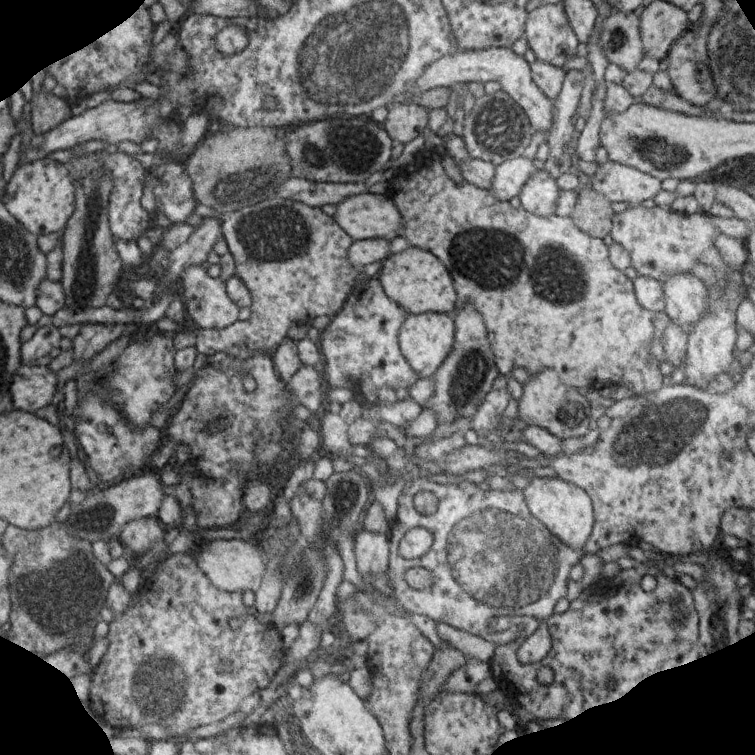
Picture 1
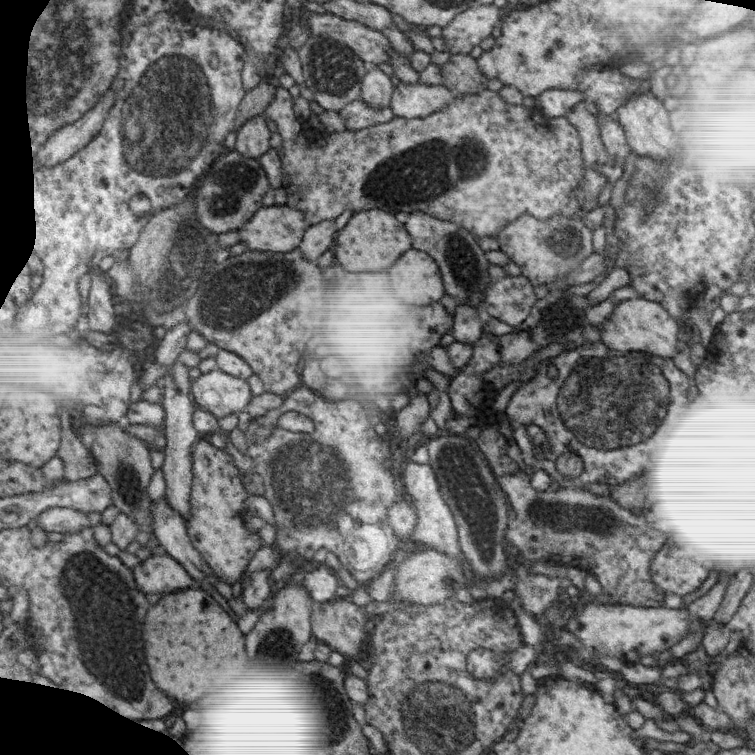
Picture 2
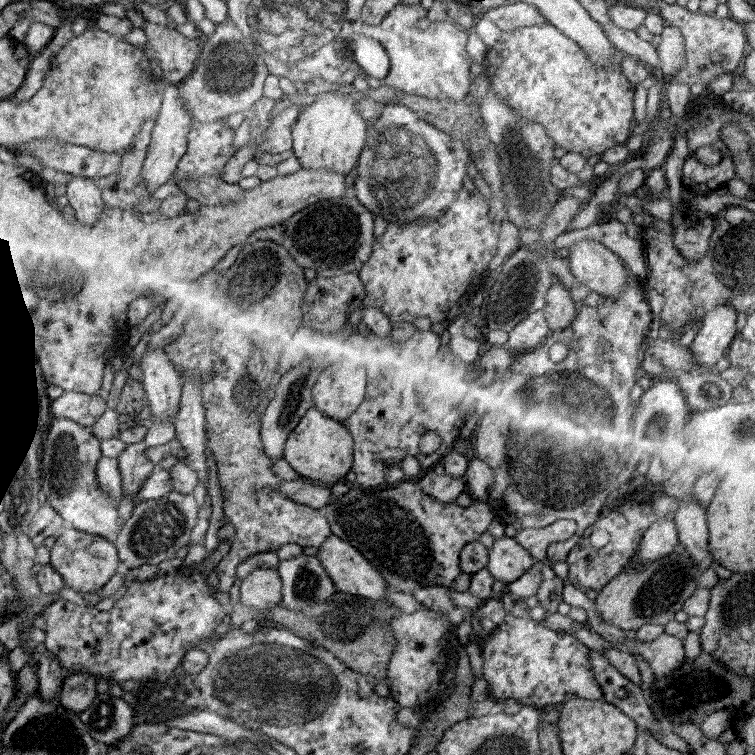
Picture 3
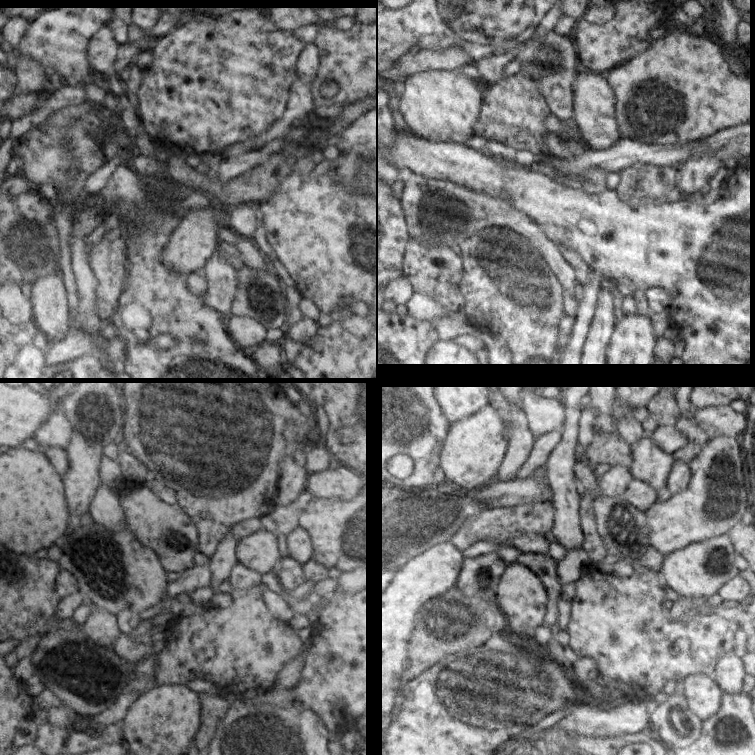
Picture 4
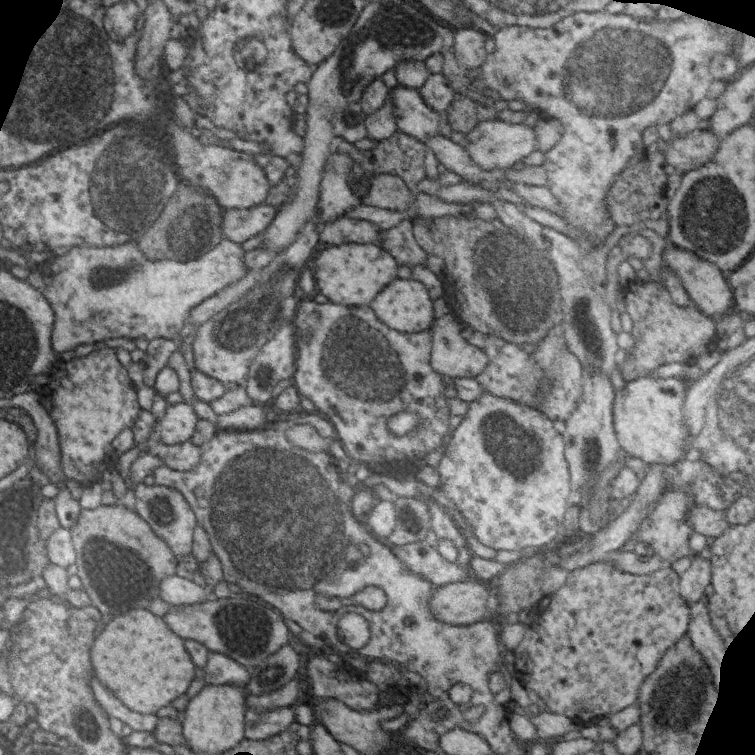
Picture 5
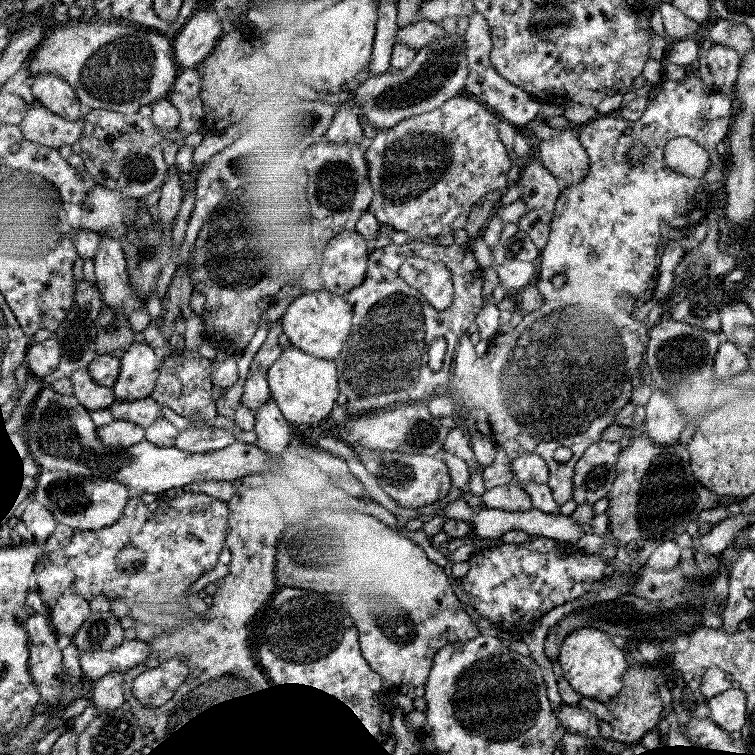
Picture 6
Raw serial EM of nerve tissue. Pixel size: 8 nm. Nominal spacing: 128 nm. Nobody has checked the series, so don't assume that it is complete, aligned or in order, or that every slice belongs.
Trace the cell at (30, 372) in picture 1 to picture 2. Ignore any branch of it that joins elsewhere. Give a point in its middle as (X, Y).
(158, 574)

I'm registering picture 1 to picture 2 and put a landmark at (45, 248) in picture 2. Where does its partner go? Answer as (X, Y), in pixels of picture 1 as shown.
(168, 71)

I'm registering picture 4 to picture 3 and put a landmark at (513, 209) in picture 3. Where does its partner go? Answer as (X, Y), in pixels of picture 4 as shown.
(262, 205)

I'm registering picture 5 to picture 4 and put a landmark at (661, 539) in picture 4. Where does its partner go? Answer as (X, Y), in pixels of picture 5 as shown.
(335, 68)

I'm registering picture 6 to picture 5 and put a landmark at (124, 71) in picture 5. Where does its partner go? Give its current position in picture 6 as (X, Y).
(192, 672)

